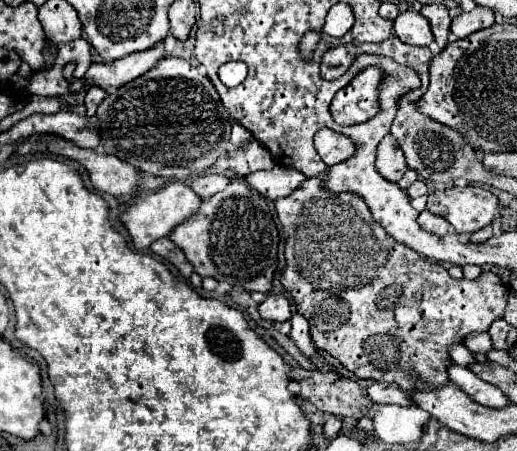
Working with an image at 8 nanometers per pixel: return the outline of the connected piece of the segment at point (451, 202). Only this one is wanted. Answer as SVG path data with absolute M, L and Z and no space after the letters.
M481 186L437 190L429 194L427 210L447 218L457 234L473 234L501 218L497 196Z

